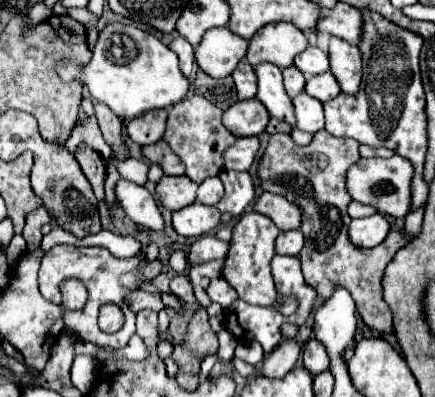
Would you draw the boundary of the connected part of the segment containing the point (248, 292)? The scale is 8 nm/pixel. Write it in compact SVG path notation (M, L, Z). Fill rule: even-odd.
M245 213L233 227L233 239L231 239L231 249L227 253L223 277L235 287L239 293L239 299L251 303L251 305L261 305L261 307L271 307L277 309L283 315L293 315L297 307L279 307L281 295L275 289L275 281L271 275L271 259L275 255L275 239L279 235L277 225L261 215L261 213Z

